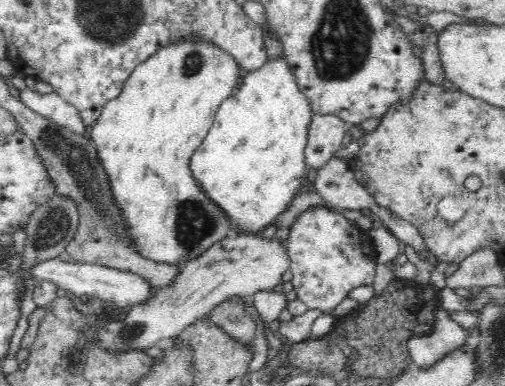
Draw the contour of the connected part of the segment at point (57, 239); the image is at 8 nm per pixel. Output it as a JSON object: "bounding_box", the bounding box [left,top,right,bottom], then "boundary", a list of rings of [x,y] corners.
{"bounding_box":[16,196,77,278],"boundary":[[[53,196],[48,202],[39,204],[29,216],[24,227],[27,232],[22,254],[22,257],[24,257],[24,270],[16,272],[16,276],[18,278],[27,277],[25,272],[32,263],[37,263],[50,257],[58,257],[62,254],[66,246],[68,246],[69,240],[72,240],[76,227],[77,210],[73,206],[73,202]]]}

